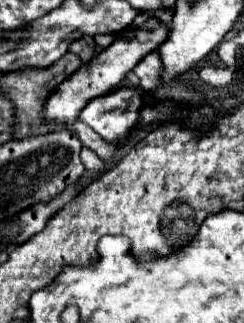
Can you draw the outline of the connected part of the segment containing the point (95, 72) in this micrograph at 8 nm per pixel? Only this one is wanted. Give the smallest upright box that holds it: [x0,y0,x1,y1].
[45,19,169,125]

